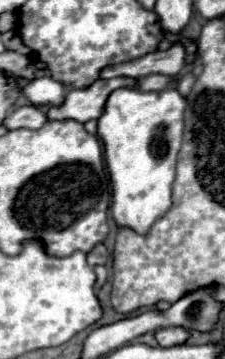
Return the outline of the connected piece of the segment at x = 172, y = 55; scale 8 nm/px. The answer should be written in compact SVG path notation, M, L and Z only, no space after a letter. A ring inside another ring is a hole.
M173 46L165 52L153 52L151 56L143 56L139 60L131 60L131 64L115 64L103 70L101 78L115 78L115 76L149 76L149 74L167 74L175 76L185 68L185 50L183 46Z

